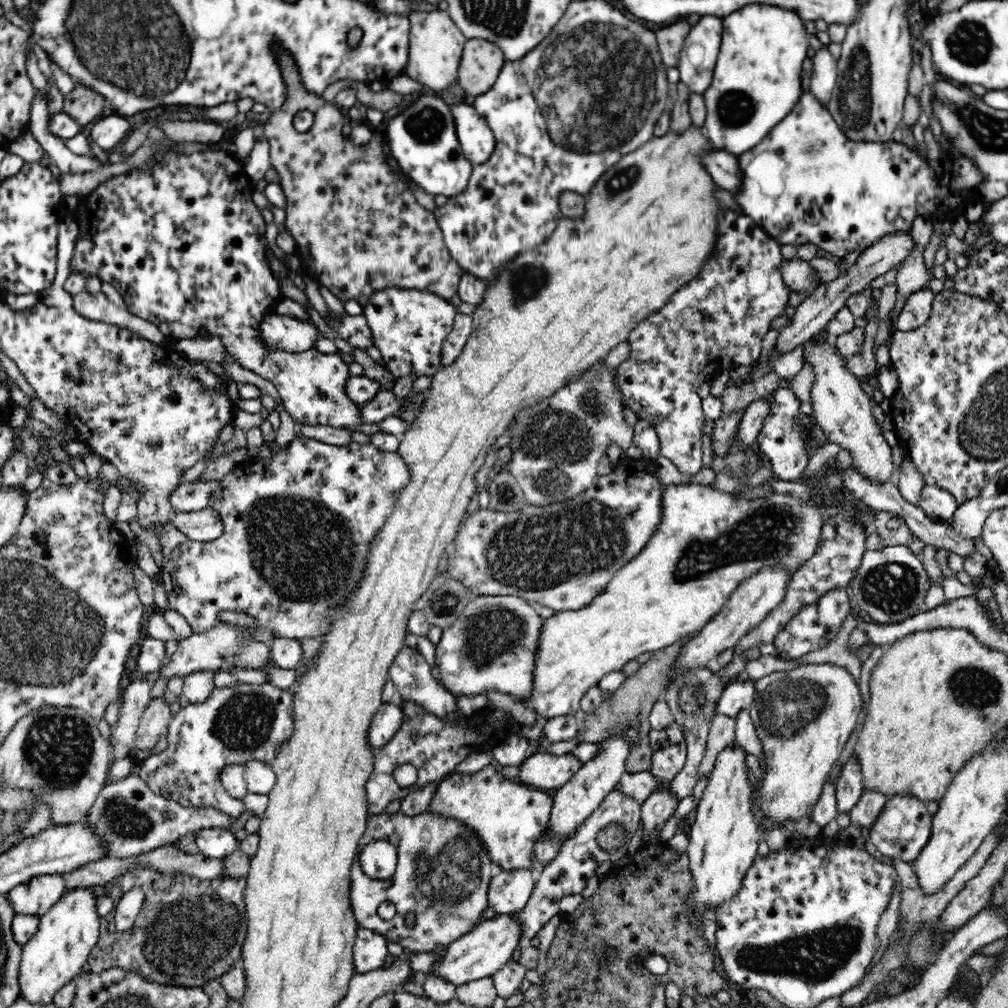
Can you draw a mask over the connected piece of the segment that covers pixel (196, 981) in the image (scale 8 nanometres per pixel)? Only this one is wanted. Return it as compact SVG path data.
M134 868L128 874L118 876L112 882L104 884L106 896L116 904L122 895L133 888L144 891L143 910L134 924L134 929L126 932L106 930L104 917L101 918L104 932L104 952L89 954L89 970L99 973L109 968L122 968L134 971L138 975L156 983L177 987L202 987L212 979L218 980L234 965L240 965L242 945L247 935L244 889L247 877L218 875L216 879L200 880L196 877L176 874L174 878L150 868Z

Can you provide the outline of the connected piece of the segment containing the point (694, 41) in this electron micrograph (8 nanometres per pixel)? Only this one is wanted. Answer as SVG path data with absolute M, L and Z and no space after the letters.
M706 15L691 27L688 36L680 51L677 68L680 72L680 81L688 85L691 93L704 95L706 88L712 84L712 74L718 58L721 45L723 19L720 16Z

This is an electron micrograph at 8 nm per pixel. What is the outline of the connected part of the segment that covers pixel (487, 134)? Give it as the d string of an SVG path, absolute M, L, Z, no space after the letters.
M469 99L451 106L462 155L473 166L485 164L492 156L495 137L483 116L478 115Z

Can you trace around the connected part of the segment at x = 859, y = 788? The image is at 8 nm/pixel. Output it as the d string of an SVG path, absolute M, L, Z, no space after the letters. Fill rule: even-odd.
M854 754L844 764L836 783L836 804L838 814L846 812L860 800L864 789L862 783L862 771L860 771L860 759Z

